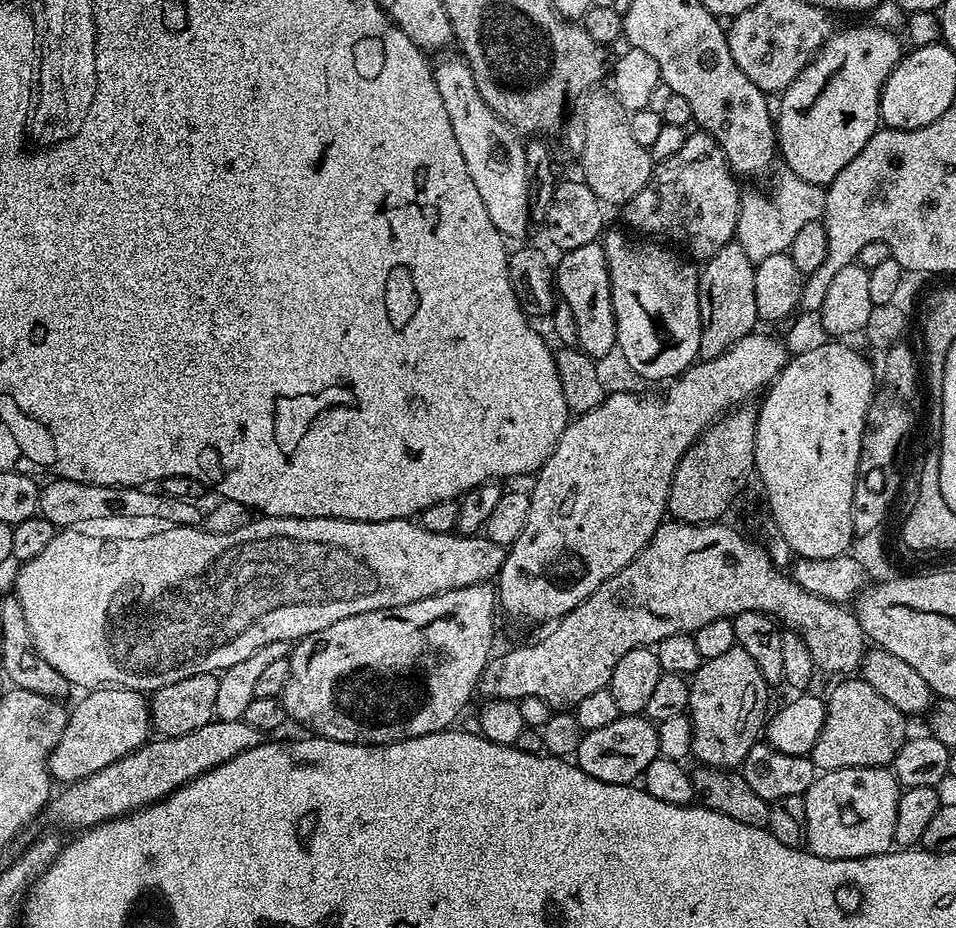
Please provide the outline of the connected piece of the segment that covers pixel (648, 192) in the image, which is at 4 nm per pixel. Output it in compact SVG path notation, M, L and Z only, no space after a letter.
M696 130L688 135L686 142L682 142L682 150L678 150L678 154L670 154L670 158L659 161L653 167L648 185L638 190L638 194L634 194L634 198L630 198L628 203L623 205L624 220L633 228L633 233L643 234L648 238L659 238L673 245L685 244L697 256L695 259L703 262L718 254L722 246L733 243L742 197L742 189L740 190L736 183L737 177L728 164L728 156L722 150L722 146L718 146L718 142L707 132Z

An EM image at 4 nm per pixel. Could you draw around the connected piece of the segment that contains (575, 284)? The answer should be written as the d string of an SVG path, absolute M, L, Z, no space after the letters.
M597 242L578 246L574 250L563 253L559 258L561 260L557 259L554 264L559 299L570 306L574 314L574 322L578 322L578 347L587 356L598 361L616 347L616 319L604 245Z

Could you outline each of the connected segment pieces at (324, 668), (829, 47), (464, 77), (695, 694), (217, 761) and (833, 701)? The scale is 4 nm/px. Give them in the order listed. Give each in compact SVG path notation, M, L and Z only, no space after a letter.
M453 590L441 592L438 596L427 596L418 602L410 602L397 608L370 610L366 614L354 614L350 618L342 618L342 622L334 622L334 626L326 626L326 630L318 630L314 634L304 636L295 641L288 662L288 681L282 693L284 708L293 721L305 724L309 733L325 736L327 740L350 742L351 744L393 744L395 740L418 738L422 734L443 732L451 729L452 724L460 716L460 711L477 693L480 676L493 655L492 635L496 632L496 612L498 600L495 595L484 592L479 596L476 590Z
M848 28L845 32L839 32L837 31L825 40L824 45L816 53L816 57L802 70L802 74L798 74L798 78L794 78L794 82L790 82L790 86L779 97L780 112L778 108L774 116L774 127L778 141L778 156L781 161L784 159L783 167L787 171L797 175L798 178L802 178L803 182L810 182L819 186L827 186L832 183L834 178L838 178L838 172L844 169L862 151L862 146L866 146L866 142L870 142L872 135L881 127L880 95L884 89L886 78L890 78L890 74L896 69L896 64L902 55L899 38L894 33L887 32L884 28Z
M459 55L444 60L434 68L438 94L442 94L442 103L446 105L446 115L450 118L450 127L454 129L454 138L458 138L458 150L466 161L466 170L478 186L478 194L490 214L490 222L509 241L520 240L530 229L530 210L527 204L527 174L525 141L509 126L478 94L474 86L474 74L467 62Z
M739 646L726 650L726 654L721 654L719 658L710 658L700 665L697 672L693 672L690 677L688 686L688 710L687 717L692 721L692 756L695 759L700 759L701 765L717 770L736 770L741 767L746 758L746 754L750 754L750 750L761 739L762 733L766 728L766 717L769 715L770 707L768 708L768 692L770 685L764 681L762 674L758 670L758 666L754 662L754 658L750 658L750 654L746 654L746 650L742 650Z
M215 718L206 726L198 726L198 730L190 730L190 734L149 739L148 743L138 750L118 758L118 762L110 762L110 766L102 766L102 770L61 787L45 804L42 820L53 824L56 828L76 828L72 830L95 828L96 825L104 824L107 820L116 820L120 816L135 812L137 808L147 808L150 804L164 800L171 792L178 790L183 784L188 784L203 772L208 772L214 766L222 766L230 758L258 746L261 742L262 734L254 730L254 726L246 726L244 719L217 720Z
M864 679L841 680L844 681L834 685L832 693L826 696L826 718L822 722L822 734L818 734L810 753L812 765L820 772L891 765L906 739L906 716L886 702Z

